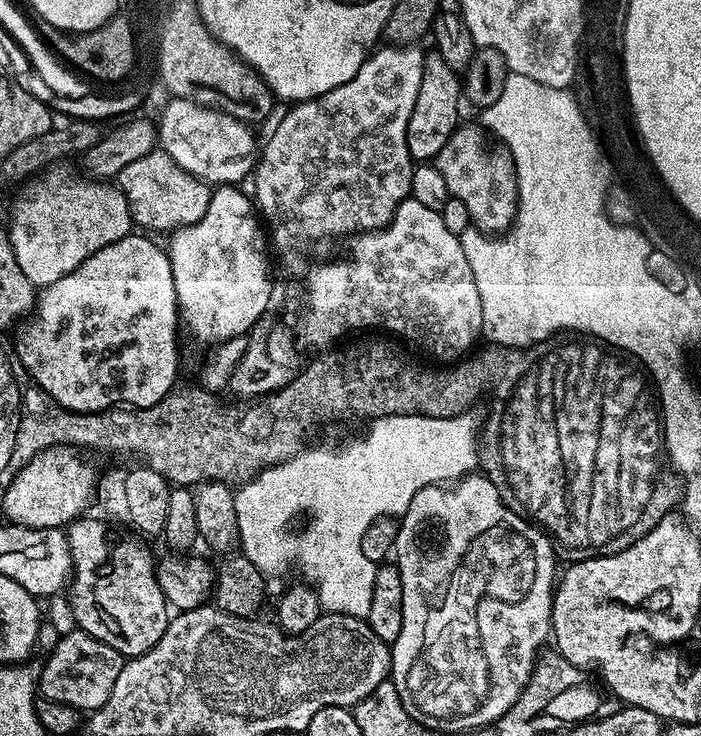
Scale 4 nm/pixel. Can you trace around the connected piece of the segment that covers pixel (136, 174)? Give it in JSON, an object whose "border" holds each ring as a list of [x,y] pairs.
{"border":[[[153,150],[146,158],[137,158],[130,162],[120,172],[118,187],[129,204],[129,212],[132,215],[133,225],[140,224],[149,233],[171,233],[177,228],[185,228],[187,224],[198,222],[202,214],[206,214],[206,206],[210,206],[213,185],[205,180],[194,178],[163,150]]]}

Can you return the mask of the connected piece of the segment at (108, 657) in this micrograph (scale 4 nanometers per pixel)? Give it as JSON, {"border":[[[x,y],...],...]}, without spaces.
{"border":[[[71,630],[59,637],[56,647],[47,653],[44,669],[38,672],[38,692],[41,697],[54,703],[64,703],[66,706],[79,710],[100,708],[110,698],[110,690],[114,690],[114,682],[125,657],[118,650],[106,646],[98,638],[79,630]]]}

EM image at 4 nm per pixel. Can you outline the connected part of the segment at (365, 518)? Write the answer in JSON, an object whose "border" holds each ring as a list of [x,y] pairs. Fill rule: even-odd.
{"border":[[[471,411],[459,412],[457,416],[380,416],[367,425],[368,433],[360,436],[357,440],[349,442],[345,448],[311,448],[305,447],[296,456],[274,465],[272,468],[262,469],[252,480],[248,480],[235,489],[236,501],[234,510],[238,513],[238,534],[240,535],[239,551],[249,560],[254,562],[254,566],[265,577],[284,576],[291,568],[300,568],[300,572],[305,576],[307,583],[315,587],[316,596],[320,600],[321,609],[325,613],[337,612],[338,614],[367,614],[370,610],[370,594],[374,594],[374,574],[378,564],[366,558],[362,554],[362,536],[372,523],[384,517],[399,518],[404,515],[404,511],[410,506],[410,498],[418,494],[431,484],[441,486],[451,485],[457,480],[464,479],[465,476],[475,473],[478,468],[478,437],[481,435],[481,421],[472,417]],[[299,516],[308,516],[308,521],[304,524],[304,529],[299,532],[292,528],[292,523]]]}

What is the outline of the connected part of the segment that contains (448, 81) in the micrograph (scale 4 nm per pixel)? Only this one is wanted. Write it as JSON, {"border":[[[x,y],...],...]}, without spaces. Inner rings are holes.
{"border":[[[429,55],[424,61],[422,86],[418,89],[418,102],[414,102],[414,114],[410,114],[410,122],[406,126],[406,146],[410,150],[413,161],[432,162],[450,142],[456,133],[460,120],[460,100],[462,104],[462,80],[442,58]],[[460,120],[460,121],[459,121]]]}

